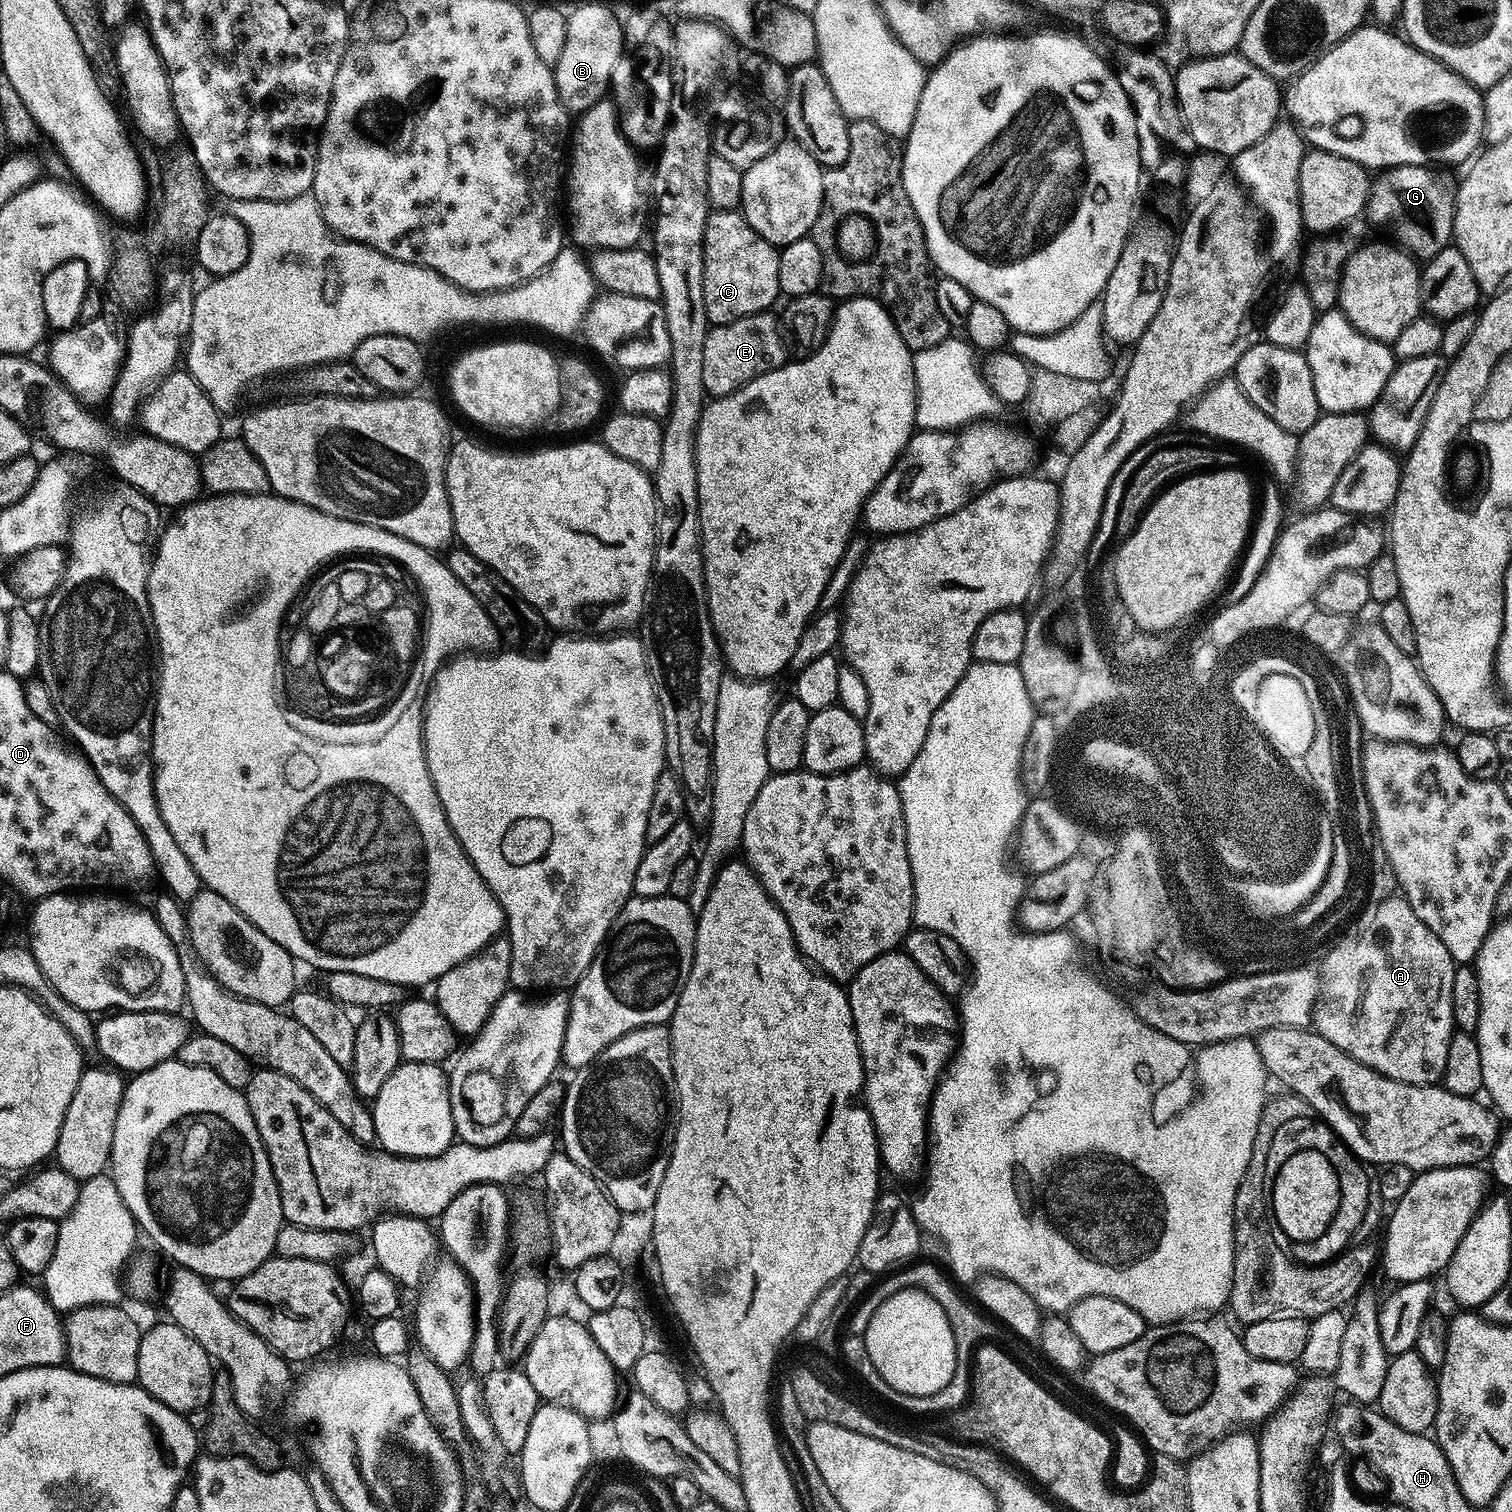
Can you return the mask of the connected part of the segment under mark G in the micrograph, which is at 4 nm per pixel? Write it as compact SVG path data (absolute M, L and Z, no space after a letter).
M1407 164L1401 168L1387 169L1383 174L1375 177L1370 197L1370 216L1380 224L1389 224L1392 232L1397 236L1399 247L1407 250L1413 257L1427 262L1439 254L1443 248L1449 247L1452 240L1452 223L1456 213L1456 193L1458 181L1451 176L1451 171L1441 170L1436 166L1423 164Z

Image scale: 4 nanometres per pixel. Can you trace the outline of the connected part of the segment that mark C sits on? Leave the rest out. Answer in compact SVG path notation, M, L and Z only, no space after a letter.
M716 214L704 230L704 280L702 283L702 307L712 326L735 324L736 321L751 318L769 311L768 307L781 295L778 286L779 251L773 245L765 244L740 214Z

